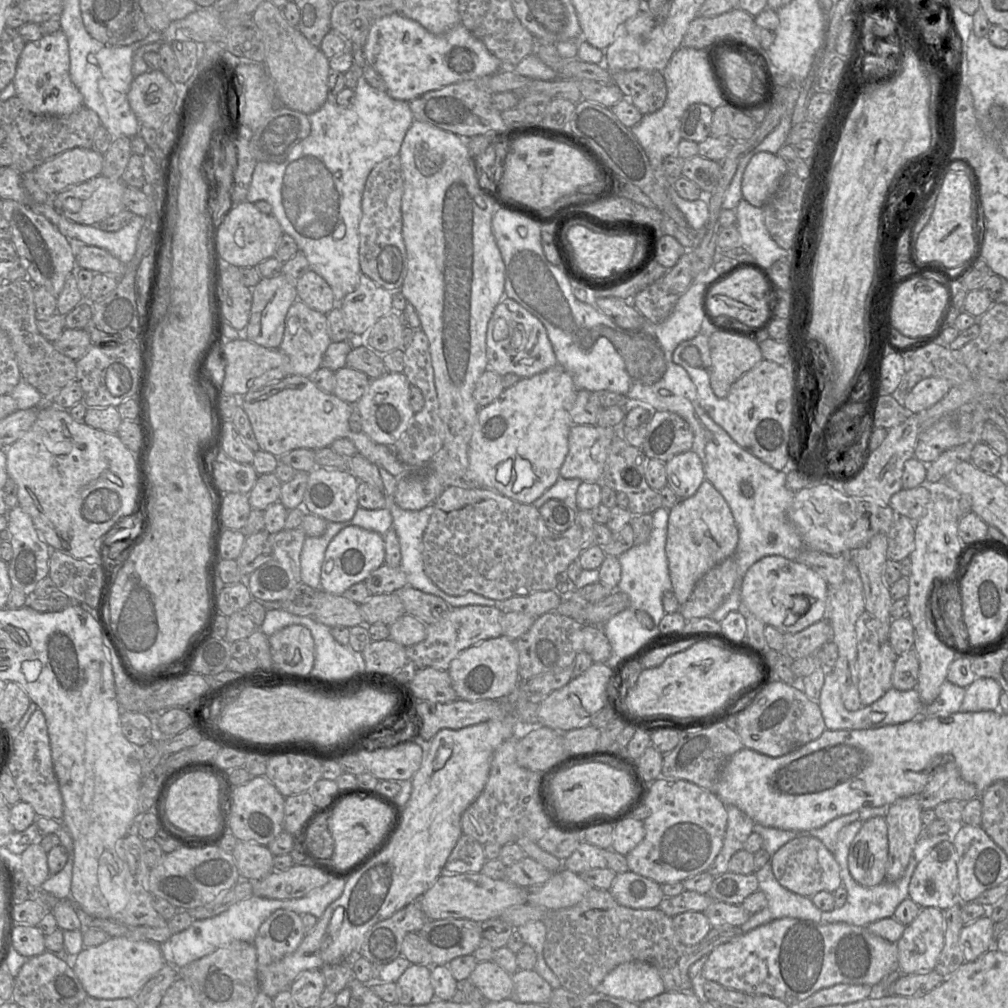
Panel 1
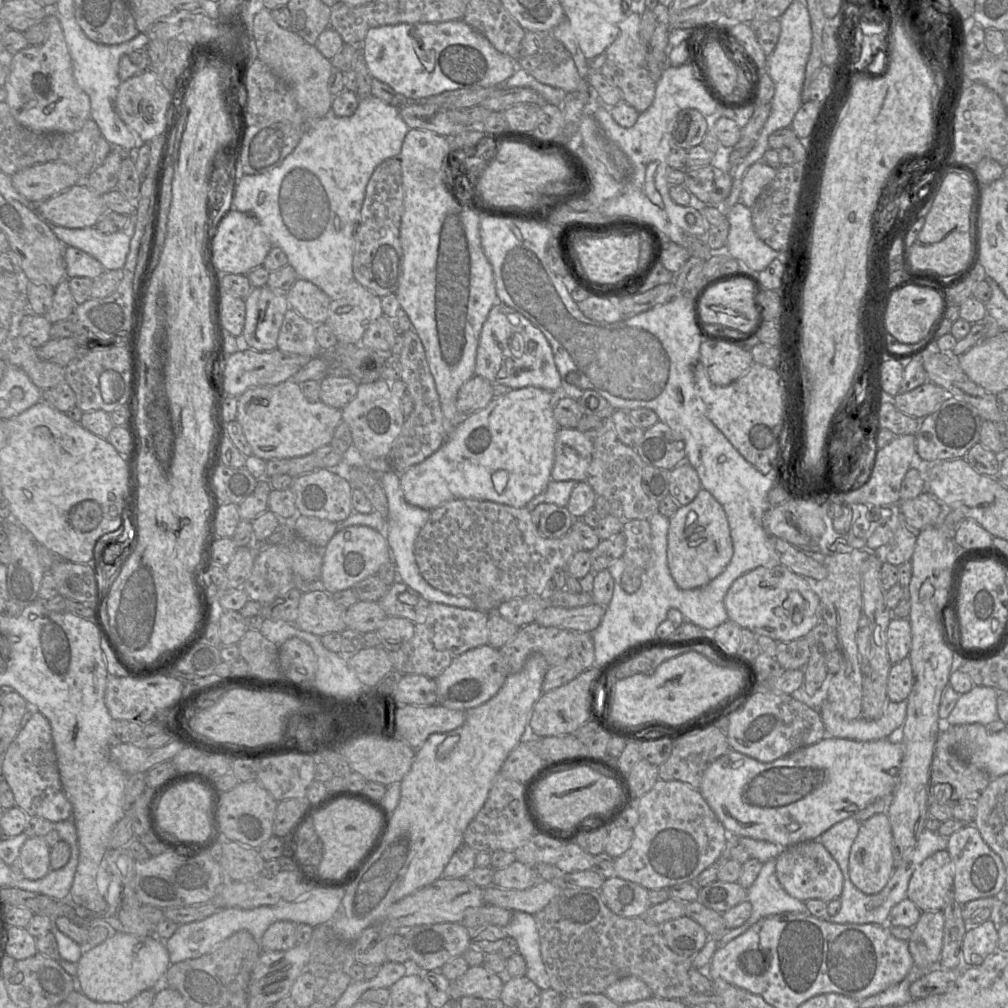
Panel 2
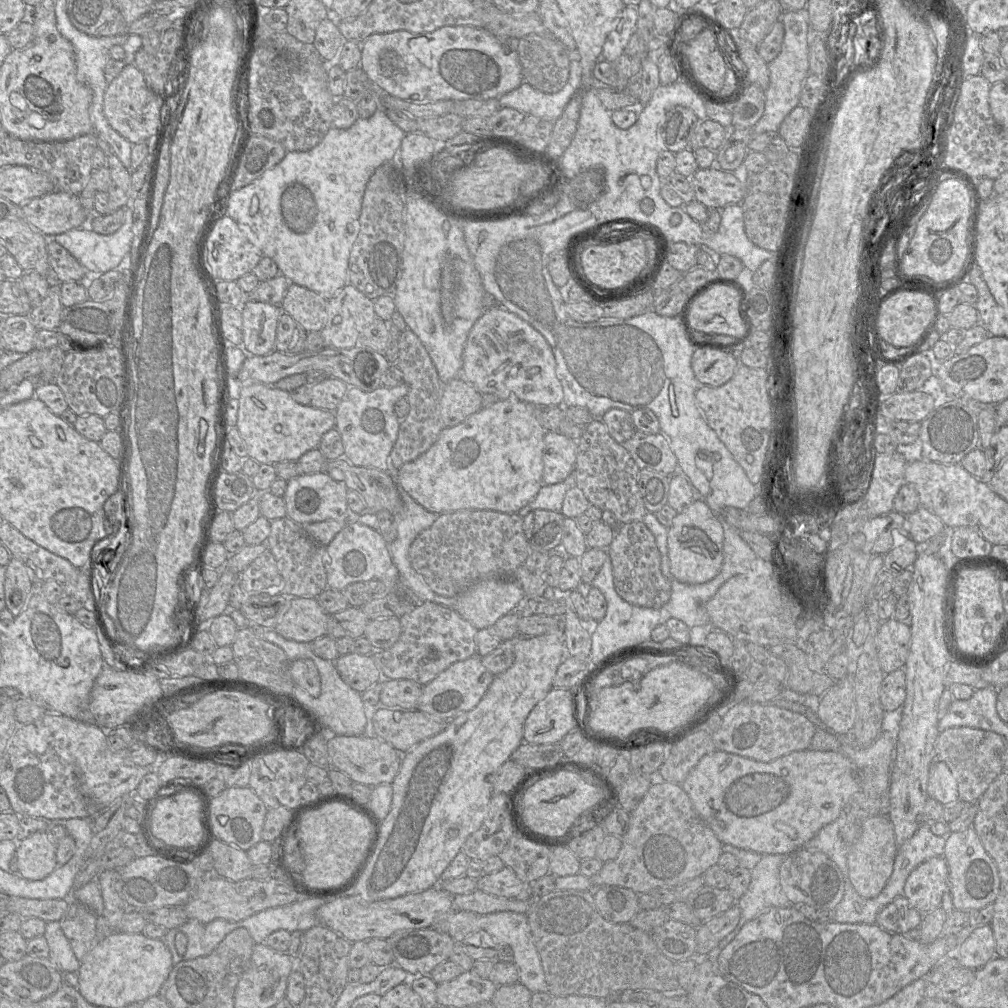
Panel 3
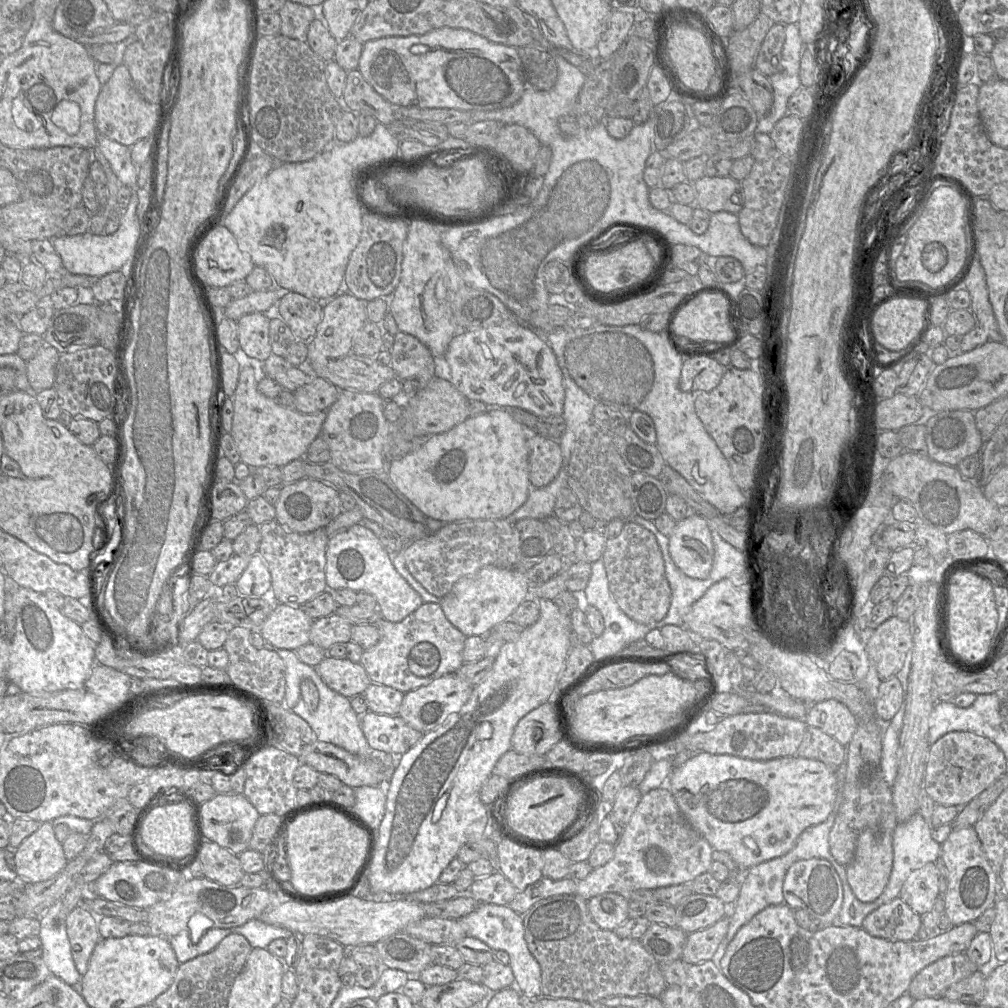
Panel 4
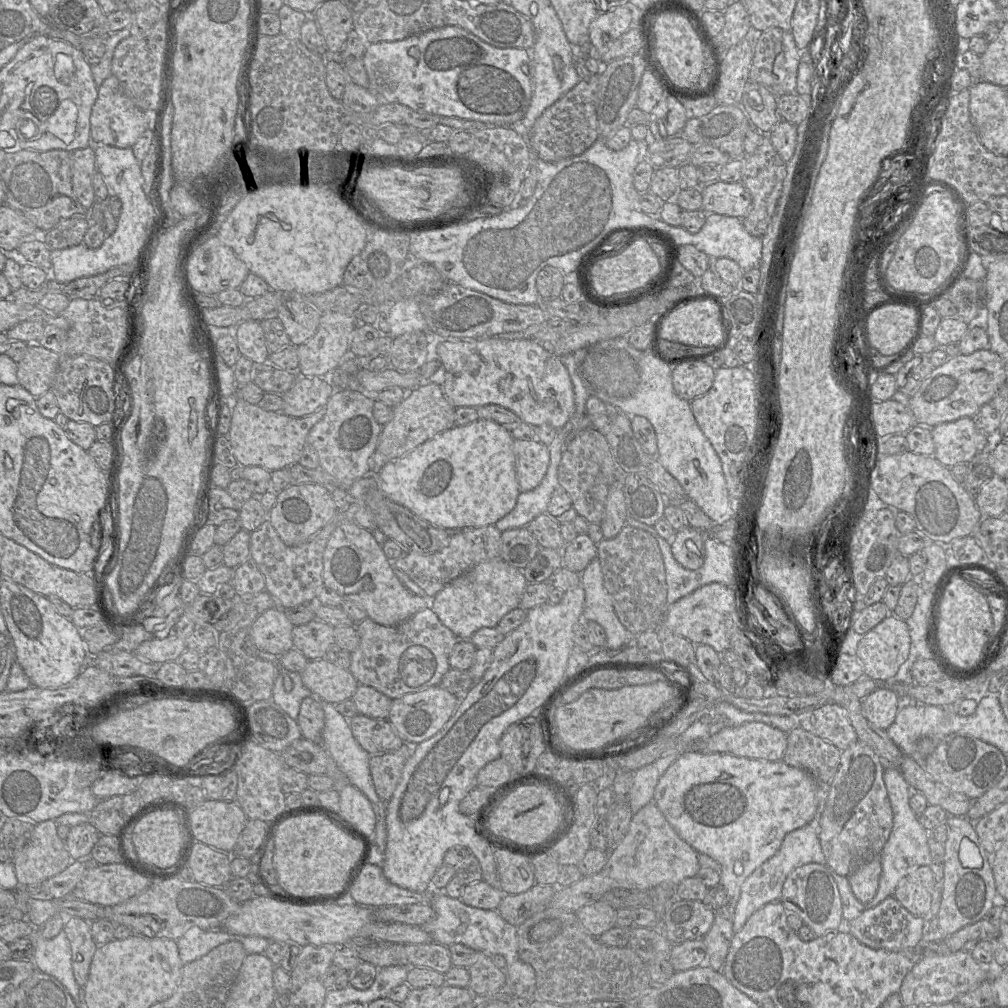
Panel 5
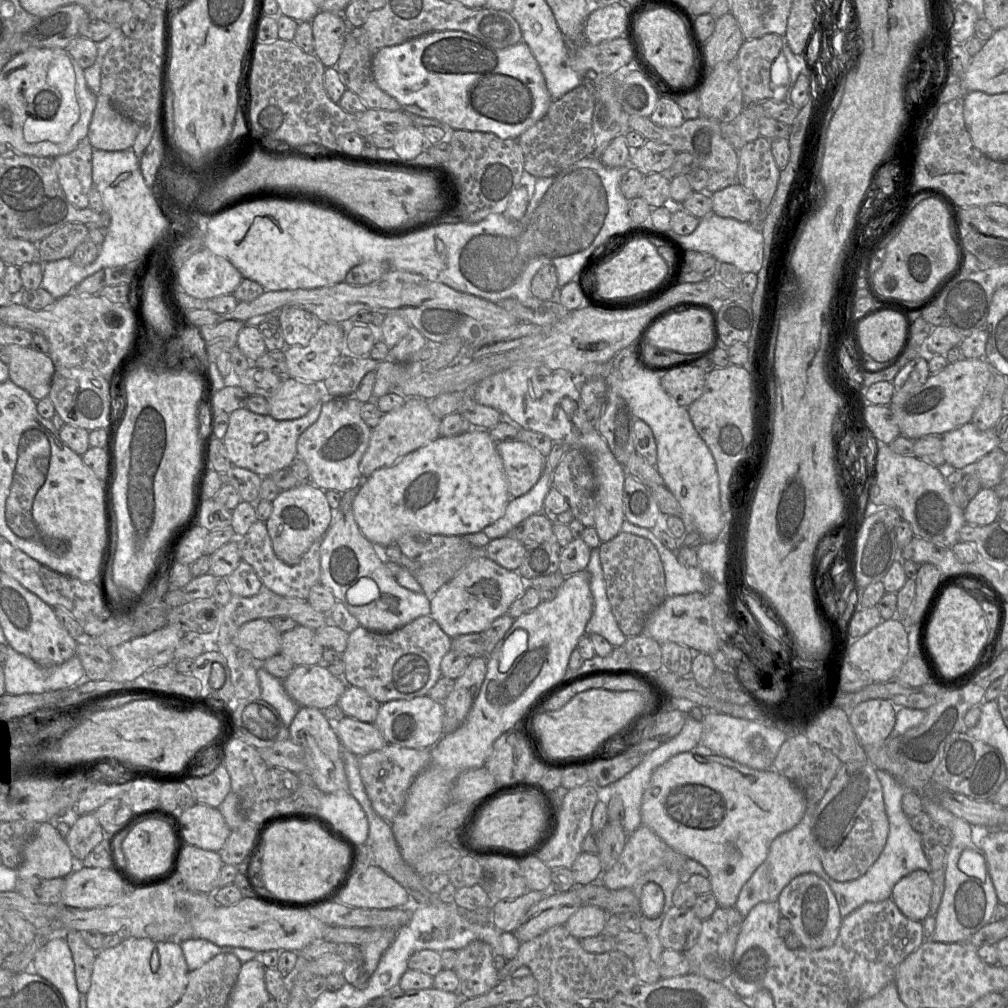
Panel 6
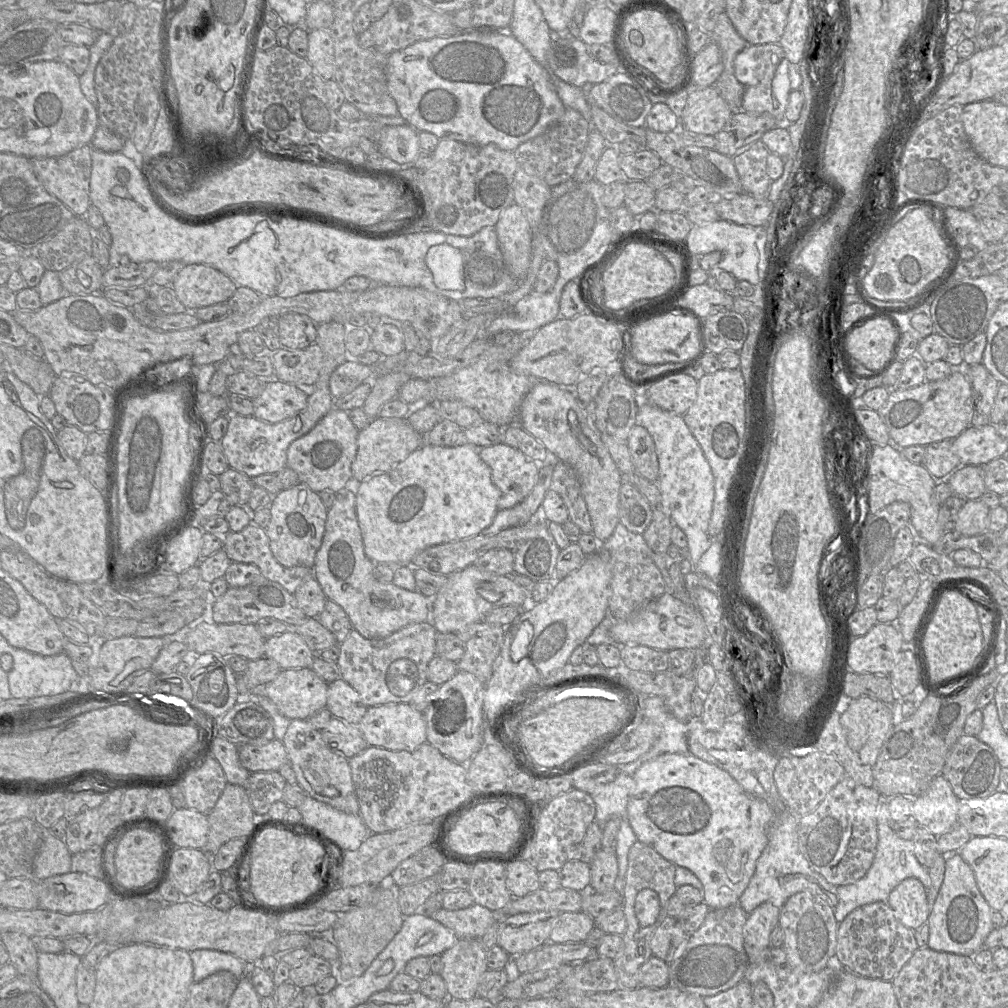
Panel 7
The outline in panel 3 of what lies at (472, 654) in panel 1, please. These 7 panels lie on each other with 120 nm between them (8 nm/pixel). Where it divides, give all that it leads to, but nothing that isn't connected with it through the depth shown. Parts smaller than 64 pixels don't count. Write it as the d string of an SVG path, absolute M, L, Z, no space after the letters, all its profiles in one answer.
M474 655L466 660L455 662L430 683L423 686L418 710L433 718L451 721L456 716L474 709L486 694L495 677L485 668L482 658Z

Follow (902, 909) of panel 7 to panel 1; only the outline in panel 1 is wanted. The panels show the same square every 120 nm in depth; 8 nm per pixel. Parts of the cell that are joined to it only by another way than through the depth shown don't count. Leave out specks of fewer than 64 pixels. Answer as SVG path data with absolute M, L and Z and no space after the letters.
M952 839L935 845L918 863L909 884L909 898L921 908L947 910L959 901L958 853Z

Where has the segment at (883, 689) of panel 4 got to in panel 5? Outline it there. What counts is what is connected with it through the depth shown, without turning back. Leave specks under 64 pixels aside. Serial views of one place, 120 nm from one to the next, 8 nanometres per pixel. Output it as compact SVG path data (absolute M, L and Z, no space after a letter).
M880 685L862 700L865 718L882 730L888 729L902 706L898 695L884 685Z

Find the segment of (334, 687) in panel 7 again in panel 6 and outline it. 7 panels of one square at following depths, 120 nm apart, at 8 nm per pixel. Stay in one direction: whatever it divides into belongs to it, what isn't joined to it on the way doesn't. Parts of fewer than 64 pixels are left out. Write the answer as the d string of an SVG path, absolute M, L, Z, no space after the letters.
M352 685L347 686L337 704L343 710L345 717L371 724L376 720L382 705L365 690Z

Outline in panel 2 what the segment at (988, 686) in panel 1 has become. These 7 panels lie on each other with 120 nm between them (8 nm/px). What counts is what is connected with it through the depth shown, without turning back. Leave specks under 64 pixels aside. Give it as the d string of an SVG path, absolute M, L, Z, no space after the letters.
M974 685L972 689L964 694L961 694L946 718L948 725L962 725L971 723L980 723L987 726L994 721L1001 721L997 712L997 697L998 691L988 686Z

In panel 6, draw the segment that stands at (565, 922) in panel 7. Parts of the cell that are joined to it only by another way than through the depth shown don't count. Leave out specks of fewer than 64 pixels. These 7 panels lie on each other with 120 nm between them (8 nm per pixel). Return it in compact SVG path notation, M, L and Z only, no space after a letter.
M582 905L570 916L564 926L575 938L582 940L602 933L608 912L593 905Z

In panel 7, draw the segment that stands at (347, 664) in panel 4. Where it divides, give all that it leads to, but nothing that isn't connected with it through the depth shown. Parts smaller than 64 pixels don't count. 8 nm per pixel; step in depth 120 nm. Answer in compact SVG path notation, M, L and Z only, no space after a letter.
M311 668L281 670L273 681L259 689L289 720L307 719L326 708L328 683Z

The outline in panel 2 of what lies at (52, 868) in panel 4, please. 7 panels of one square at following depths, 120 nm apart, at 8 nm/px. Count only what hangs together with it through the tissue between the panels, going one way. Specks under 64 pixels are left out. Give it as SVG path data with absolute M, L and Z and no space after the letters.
M29 837L23 844L19 859L25 878L38 880L43 878L50 870L50 847L44 837Z

